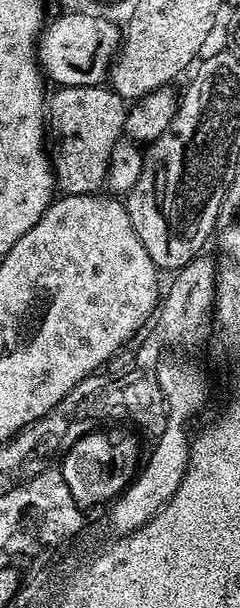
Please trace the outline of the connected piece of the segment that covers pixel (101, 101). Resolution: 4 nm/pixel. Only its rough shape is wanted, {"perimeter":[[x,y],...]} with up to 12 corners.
{"perimeter":[[104,84],[46,98],[57,187],[95,194],[124,131],[125,99]]}

